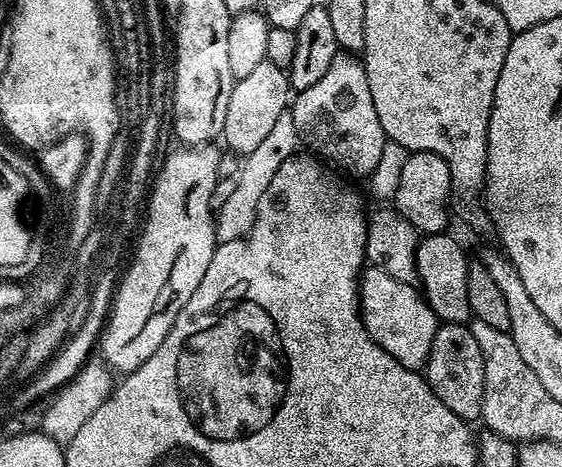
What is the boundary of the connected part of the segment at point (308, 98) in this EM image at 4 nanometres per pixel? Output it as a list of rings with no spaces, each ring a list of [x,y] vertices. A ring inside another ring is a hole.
[[[353,55],[335,56],[332,66],[328,66],[320,82],[293,97],[289,111],[296,122],[299,141],[305,147],[307,144],[315,157],[335,169],[343,168],[354,176],[372,176],[387,139],[372,102],[372,90],[368,90],[365,67]]]

